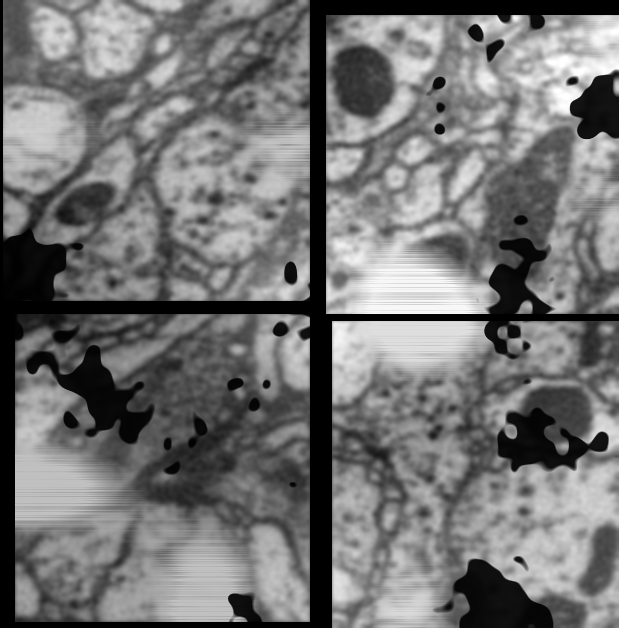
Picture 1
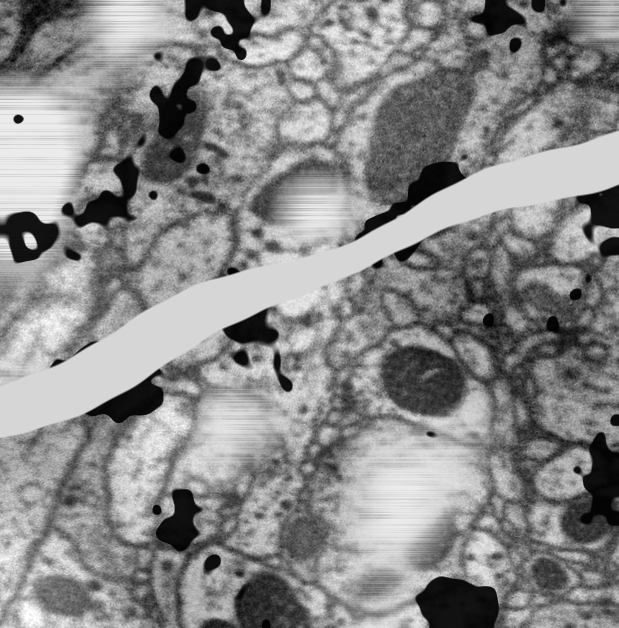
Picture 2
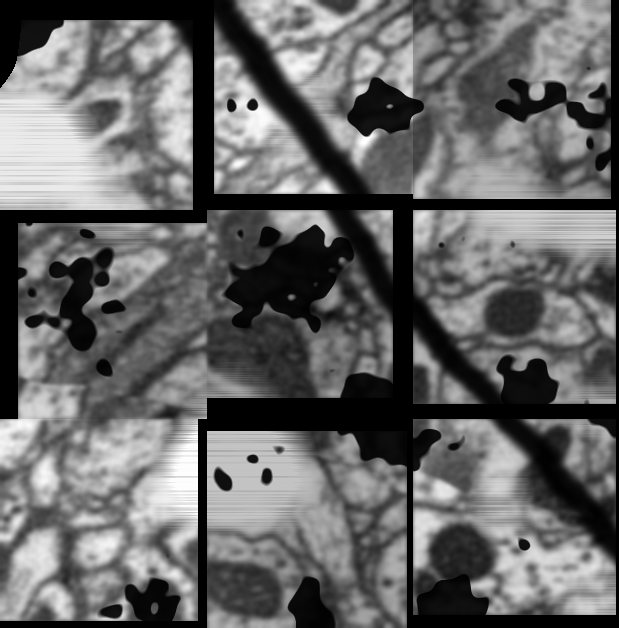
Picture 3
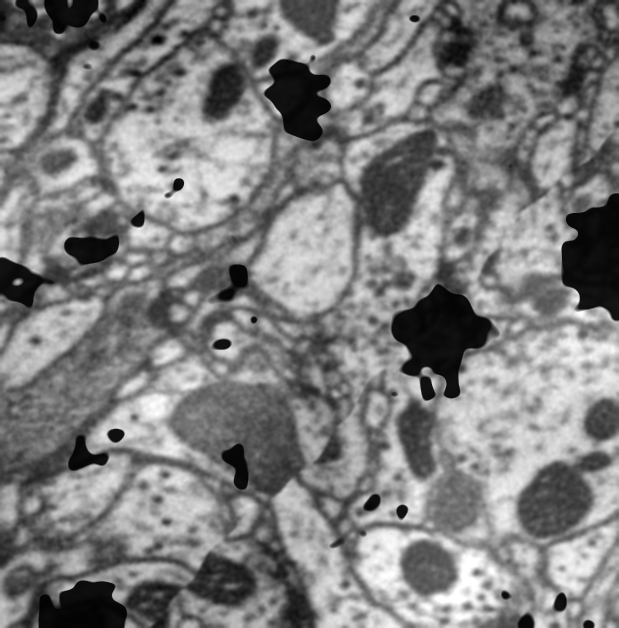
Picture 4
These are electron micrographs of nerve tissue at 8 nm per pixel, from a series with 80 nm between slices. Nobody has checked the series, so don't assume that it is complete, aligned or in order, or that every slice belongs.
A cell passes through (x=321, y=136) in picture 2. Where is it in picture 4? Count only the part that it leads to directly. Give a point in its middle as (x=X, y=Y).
(x=396, y=91)

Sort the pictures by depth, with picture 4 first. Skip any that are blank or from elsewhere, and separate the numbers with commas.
4, 3, 1, 2

